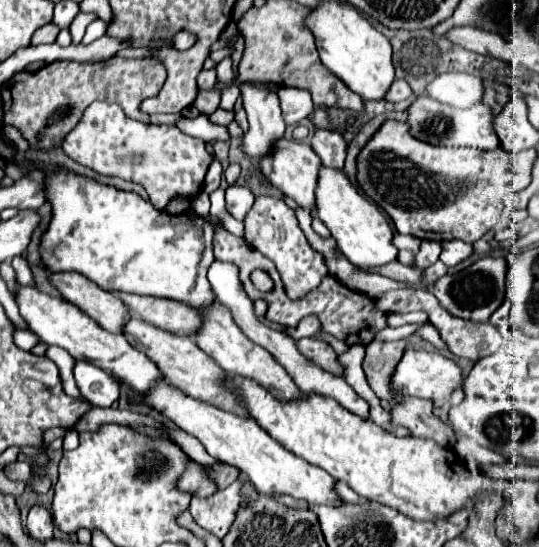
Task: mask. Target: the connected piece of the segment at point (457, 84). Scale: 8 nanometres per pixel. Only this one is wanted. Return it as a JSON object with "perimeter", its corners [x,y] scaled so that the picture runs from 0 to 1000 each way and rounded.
{"perimeter":[[[827,132],[809,139],[809,146],[794,154],[790,172],[813,186],[868,197],[879,186],[894,183],[898,157],[887,139],[861,135],[861,132]]]}

